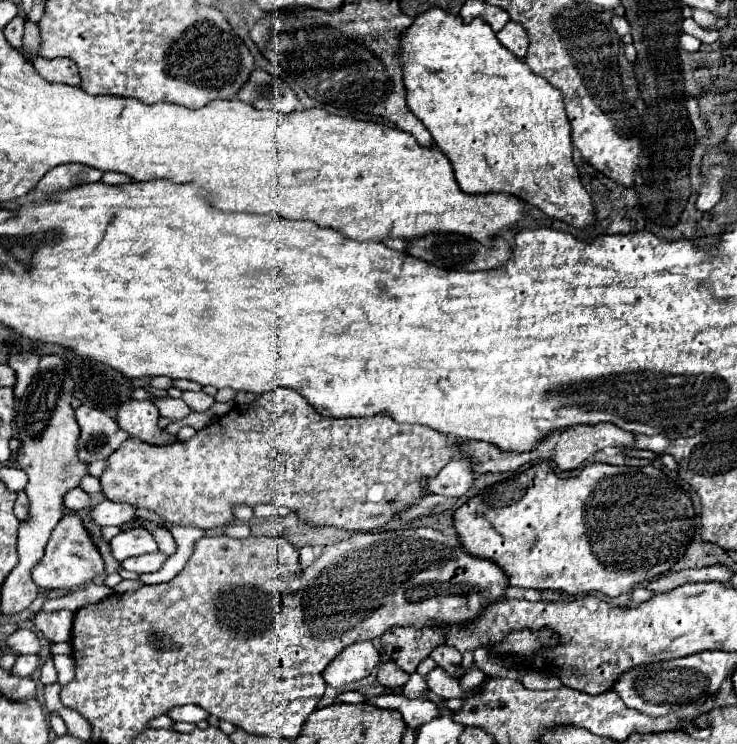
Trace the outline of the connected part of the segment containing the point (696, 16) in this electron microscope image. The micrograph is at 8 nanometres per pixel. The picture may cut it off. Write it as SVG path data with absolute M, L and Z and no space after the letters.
M695 10L695 12L693 12L693 20L695 20L699 26L711 26L711 24L715 24L719 18L721 18L719 14L703 12L703 10Z

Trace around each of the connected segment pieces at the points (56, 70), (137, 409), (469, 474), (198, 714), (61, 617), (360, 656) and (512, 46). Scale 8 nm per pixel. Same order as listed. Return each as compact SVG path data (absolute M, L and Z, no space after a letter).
M35 58L33 60L35 70L47 80L47 82L61 82L69 86L79 86L81 78L77 72L77 64L69 58Z
M127 400L125 404L121 404L121 408L117 412L117 424L119 424L119 428L125 430L127 434L131 434L131 438L145 440L145 442L151 442L151 444L169 444L171 440L175 440L171 436L163 436L163 430L157 426L157 420L159 420L159 410L157 410L157 406L153 402L147 402L147 400Z
M459 458L453 460L451 464L447 464L439 476L435 476L435 480L427 482L427 488L431 494L443 494L443 496L465 496L473 484L475 484L475 470L473 470L473 462L469 458Z
M187 704L187 706L177 706L177 708L173 708L167 716L169 716L173 722L191 722L191 724L197 724L197 722L201 722L201 720L207 720L207 718L209 718L209 712L205 712L205 710L199 708L199 706Z
M69 610L39 612L35 618L35 626L51 642L69 642L71 628L73 628L73 612L69 612Z
M371 642L345 648L323 672L323 678L333 688L343 688L373 674L381 664L381 654Z
M517 22L505 24L505 28L501 32L497 32L497 38L517 58L525 58L527 48L529 48L529 36L527 36L527 30L523 30L521 24L517 24Z

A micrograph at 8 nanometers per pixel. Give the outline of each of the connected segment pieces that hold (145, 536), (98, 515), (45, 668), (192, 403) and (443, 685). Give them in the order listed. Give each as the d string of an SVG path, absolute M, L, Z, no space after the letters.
M145 528L125 530L125 532L119 532L111 540L111 552L115 560L123 562L125 558L131 558L131 556L143 556L143 554L157 552L157 542L153 534Z
M103 500L91 510L91 518L99 526L123 526L137 518L137 508L133 504L117 504Z
M47 660L47 662L41 666L41 682L43 682L45 686L57 682L57 672L55 672L55 668L53 668L53 660Z
M183 391L180 397L195 412L206 411L213 406L215 398L207 396L205 392Z
M433 668L427 676L425 676L425 682L427 682L427 688L431 690L431 692L435 692L439 698L445 698L445 700L449 700L449 698L459 698L459 700L467 700L467 698L473 698L473 696L479 696L481 692L477 692L477 688L473 688L473 690L463 690L461 688L461 682L457 680L457 678L453 678L453 676L449 676L447 672L445 672L445 668Z

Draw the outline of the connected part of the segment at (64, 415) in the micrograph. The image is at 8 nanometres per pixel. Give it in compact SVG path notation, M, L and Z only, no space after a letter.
M51 354L51 356L43 356L39 362L39 372L35 376L35 380L31 382L31 386L27 388L27 392L17 400L15 404L15 436L21 442L21 448L15 456L17 468L21 468L27 476L29 482L25 486L25 494L29 498L29 518L23 520L19 524L19 540L17 540L17 554L19 554L19 564L11 570L11 574L7 576L7 580L3 582L1 588L1 612L3 614L15 614L19 610L29 608L29 604L37 598L39 588L35 588L35 582L31 578L31 570L39 564L39 560L43 558L43 548L49 540L51 530L55 528L55 524L61 520L63 516L63 498L69 490L77 488L81 484L81 480L87 476L87 462L79 460L77 452L77 440L79 440L79 426L75 420L75 412L71 408L71 392L73 392L73 380L67 372L67 364L63 358Z

